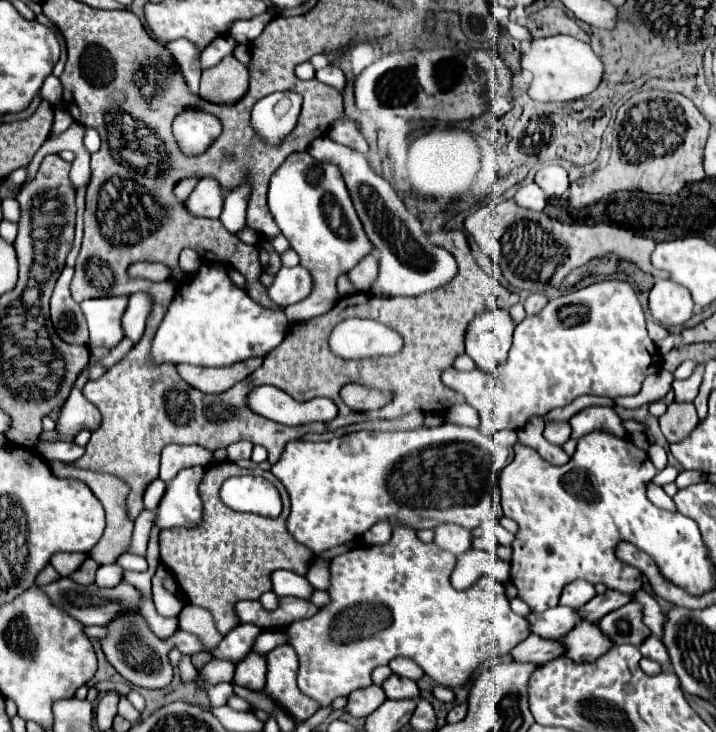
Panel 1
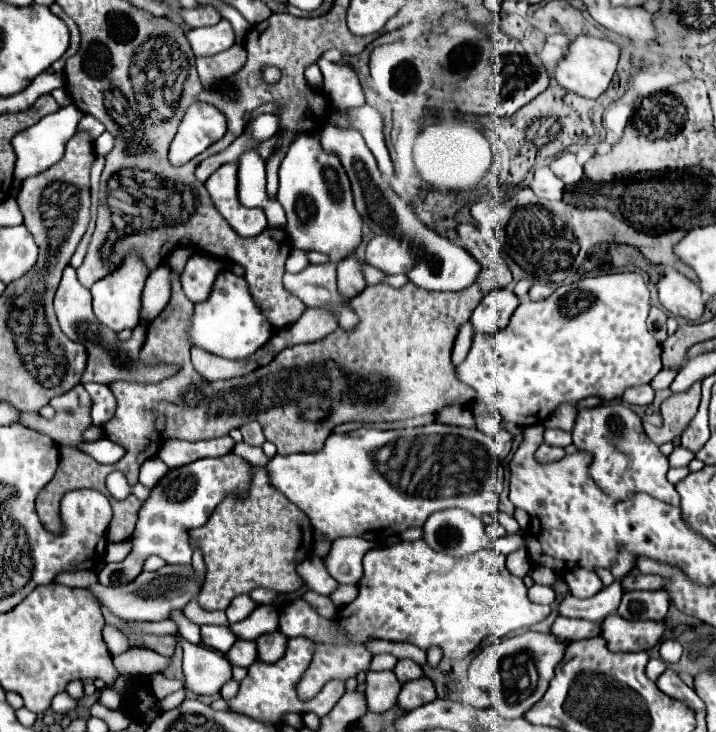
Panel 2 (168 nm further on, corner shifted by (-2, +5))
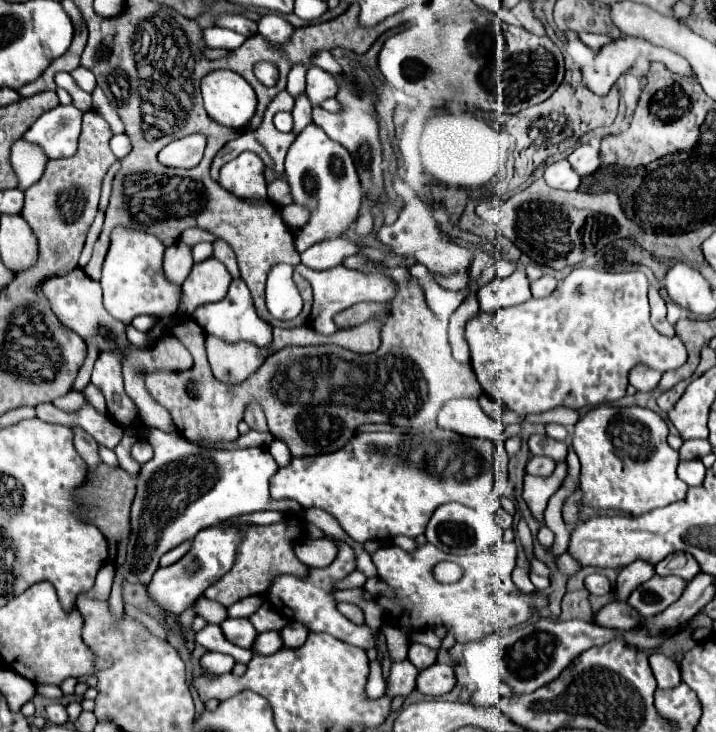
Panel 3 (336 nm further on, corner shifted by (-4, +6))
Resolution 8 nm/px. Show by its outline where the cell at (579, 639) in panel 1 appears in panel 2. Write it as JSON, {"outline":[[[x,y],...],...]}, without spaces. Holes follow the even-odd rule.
{"outline":[[[610,614],[606,620],[602,620],[600,636],[614,652],[636,652],[652,648],[662,632],[664,622],[634,622],[622,620],[618,614]]]}

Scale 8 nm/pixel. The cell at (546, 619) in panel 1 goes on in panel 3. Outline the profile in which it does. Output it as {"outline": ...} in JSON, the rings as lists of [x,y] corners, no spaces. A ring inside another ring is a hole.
{"outline":[[[636,561],[630,563],[628,567],[624,567],[618,575],[618,585],[616,585],[616,595],[620,601],[626,601],[632,593],[632,589],[636,589],[638,585],[642,585],[644,581],[648,581],[650,577],[656,575],[656,567],[648,561]]]}

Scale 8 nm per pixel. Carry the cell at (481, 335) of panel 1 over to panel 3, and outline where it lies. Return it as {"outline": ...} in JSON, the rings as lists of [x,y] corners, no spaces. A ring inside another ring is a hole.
{"outline":[[[518,269],[510,277],[496,277],[478,291],[482,311],[498,311],[502,307],[512,307],[516,303],[528,301],[530,297],[530,281],[524,269]]]}

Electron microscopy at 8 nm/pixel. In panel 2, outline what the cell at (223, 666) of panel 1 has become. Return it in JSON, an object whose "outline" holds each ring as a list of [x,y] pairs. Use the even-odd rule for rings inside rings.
{"outline":[[[238,640],[234,644],[234,648],[230,648],[230,652],[226,652],[226,660],[232,666],[244,666],[244,668],[248,668],[250,664],[256,662],[256,642]]]}

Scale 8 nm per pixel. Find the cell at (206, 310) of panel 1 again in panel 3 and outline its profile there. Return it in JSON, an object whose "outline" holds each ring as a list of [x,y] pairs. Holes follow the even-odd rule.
{"outline":[[[242,279],[232,281],[232,285],[228,289],[228,295],[222,301],[204,303],[202,307],[196,307],[196,311],[192,313],[192,319],[208,335],[216,335],[216,337],[220,337],[220,339],[224,339],[228,343],[236,343],[236,341],[242,341],[242,339],[252,341],[258,347],[266,347],[266,345],[272,343],[272,327],[256,315],[250,291],[248,291],[248,287],[246,287],[246,283]]]}

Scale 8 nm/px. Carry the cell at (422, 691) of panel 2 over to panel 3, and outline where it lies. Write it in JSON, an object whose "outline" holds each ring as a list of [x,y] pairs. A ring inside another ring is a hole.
{"outline":[[[434,663],[432,667],[420,671],[418,689],[424,695],[446,695],[456,685],[456,675],[452,665]]]}

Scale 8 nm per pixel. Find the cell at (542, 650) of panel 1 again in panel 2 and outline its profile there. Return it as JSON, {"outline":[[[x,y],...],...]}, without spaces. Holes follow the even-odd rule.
{"outline":[[[556,618],[550,628],[550,634],[558,636],[558,640],[566,640],[566,642],[598,636],[598,632],[600,632],[600,624],[586,622],[586,620],[570,620],[570,618]]]}

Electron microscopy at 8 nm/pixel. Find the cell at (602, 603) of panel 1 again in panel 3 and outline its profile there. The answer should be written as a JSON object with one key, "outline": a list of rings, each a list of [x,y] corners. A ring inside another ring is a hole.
{"outline":[[[672,553],[672,555],[666,555],[656,565],[656,573],[658,575],[678,575],[682,579],[692,581],[700,573],[700,565],[688,553]]]}

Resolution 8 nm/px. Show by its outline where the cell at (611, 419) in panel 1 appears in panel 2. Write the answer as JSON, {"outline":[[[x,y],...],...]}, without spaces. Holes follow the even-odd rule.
{"outline":[[[612,400],[596,408],[582,408],[576,416],[572,436],[576,448],[592,452],[594,462],[590,466],[590,476],[606,494],[612,494],[616,500],[620,500],[630,492],[646,492],[666,504],[680,504],[678,492],[666,480],[668,458],[662,456],[658,446],[648,440],[640,418],[622,402]]]}

